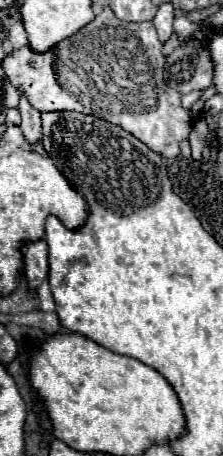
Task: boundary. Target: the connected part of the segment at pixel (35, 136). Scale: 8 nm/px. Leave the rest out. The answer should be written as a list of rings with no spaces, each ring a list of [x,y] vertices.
[[[25,94],[19,100],[19,112],[21,112],[19,128],[23,130],[25,140],[29,144],[37,144],[41,140],[41,112],[29,104]]]

